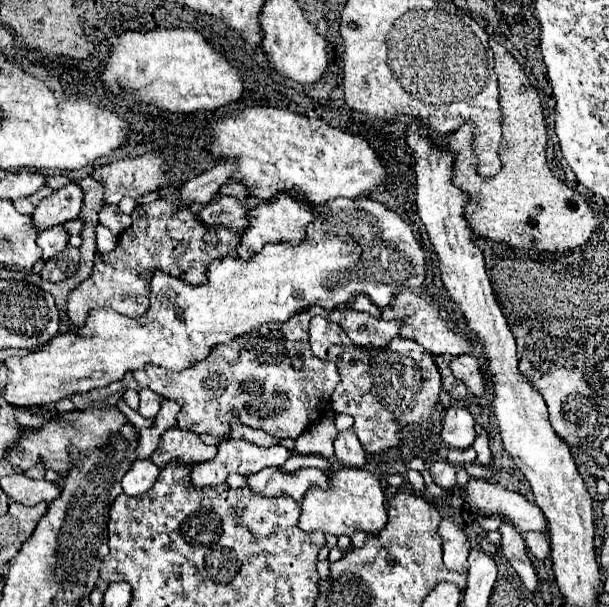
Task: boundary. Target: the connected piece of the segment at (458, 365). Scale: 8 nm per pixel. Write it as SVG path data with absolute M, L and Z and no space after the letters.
M459 355L459 357L453 357L449 361L449 369L451 373L465 383L465 387L469 389L469 393L473 395L483 395L485 391L485 385L487 385L487 379L483 377L481 369L479 369L479 359L473 357L473 355Z

